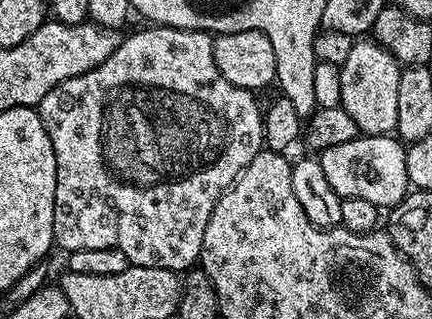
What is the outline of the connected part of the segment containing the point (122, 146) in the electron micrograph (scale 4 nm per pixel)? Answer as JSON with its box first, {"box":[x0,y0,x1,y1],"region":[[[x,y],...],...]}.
{"box":[36,26,263,270],"region":[[[150,26],[147,32],[127,35],[121,46],[100,66],[92,71],[68,78],[60,82],[36,105],[36,111],[42,117],[44,130],[52,142],[56,154],[56,198],[54,199],[54,244],[66,248],[67,253],[80,250],[104,250],[118,248],[125,254],[131,265],[140,268],[168,268],[171,270],[189,270],[195,267],[202,255],[204,226],[212,218],[212,210],[222,193],[233,184],[235,178],[248,166],[248,162],[257,152],[263,151],[262,118],[260,104],[254,101],[255,93],[249,88],[237,88],[227,82],[220,74],[214,61],[214,42],[208,31]]]}

